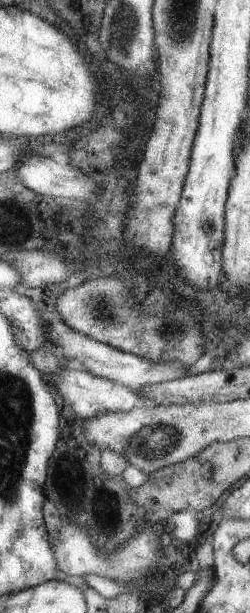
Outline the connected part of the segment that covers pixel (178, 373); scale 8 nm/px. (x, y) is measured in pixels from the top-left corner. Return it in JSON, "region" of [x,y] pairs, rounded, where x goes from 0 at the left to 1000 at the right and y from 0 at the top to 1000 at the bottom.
{"region":[[[196,527],[196,548],[204,555],[232,564],[264,584],[276,584],[316,602],[336,602],[368,613],[408,615],[472,626],[504,628],[520,636],[560,636],[564,633],[632,626],[644,623],[680,623],[712,620],[728,615],[760,613],[768,599],[752,599],[728,589],[664,589],[664,582],[648,579],[628,584],[568,582],[448,569],[448,566],[384,560],[384,556],[344,551],[248,527]]]}

